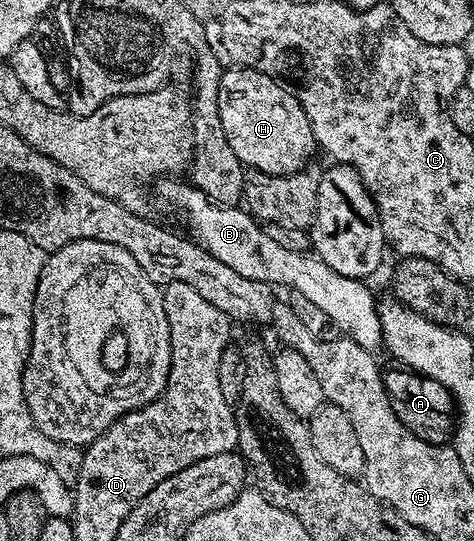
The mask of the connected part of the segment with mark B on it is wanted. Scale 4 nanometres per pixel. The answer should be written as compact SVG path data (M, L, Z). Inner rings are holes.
M171 176L156 181L153 186L154 193L156 190L169 205L176 206L183 213L183 218L191 229L190 237L198 242L201 248L217 256L221 264L233 268L233 272L241 276L249 276L249 280L266 282L272 288L292 286L299 298L309 300L309 304L317 304L317 308L321 308L321 312L329 316L331 325L340 335L352 338L357 344L361 344L361 348L372 352L383 346L379 302L374 292L367 287L366 281L341 276L341 272L333 272L333 268L316 258L314 253L286 249L277 244L246 209L235 204L214 202L190 181L175 181L179 180Z

